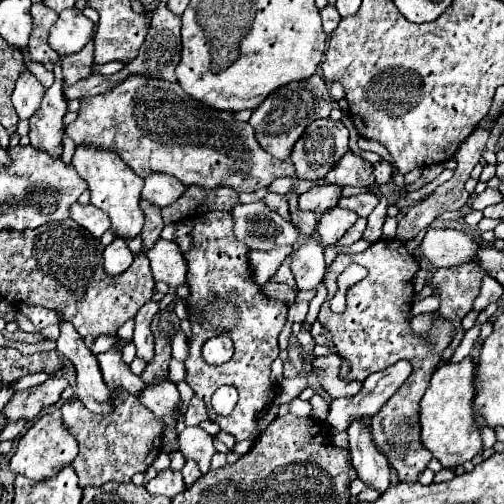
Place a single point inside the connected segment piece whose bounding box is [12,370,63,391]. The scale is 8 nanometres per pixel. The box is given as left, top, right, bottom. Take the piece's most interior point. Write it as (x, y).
(35, 379)

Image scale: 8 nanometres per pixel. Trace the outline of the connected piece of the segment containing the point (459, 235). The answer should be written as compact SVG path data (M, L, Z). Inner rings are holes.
M428 229L420 243L422 255L434 267L458 267L478 259L480 245L462 231L456 229Z

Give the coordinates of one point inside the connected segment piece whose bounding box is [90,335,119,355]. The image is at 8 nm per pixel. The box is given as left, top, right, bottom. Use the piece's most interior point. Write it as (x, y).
(101, 344)

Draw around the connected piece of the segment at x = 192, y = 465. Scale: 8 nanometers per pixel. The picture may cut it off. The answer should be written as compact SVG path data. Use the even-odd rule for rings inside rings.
M188 459L186 465L182 467L182 475L184 475L184 483L186 483L186 485L192 485L202 473L200 473L200 469L198 469L198 463L192 461L192 459Z

